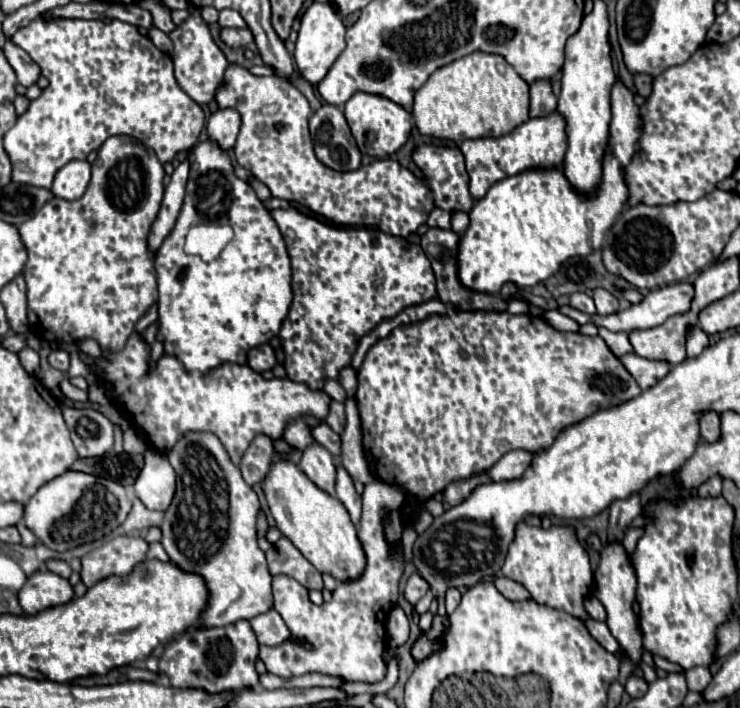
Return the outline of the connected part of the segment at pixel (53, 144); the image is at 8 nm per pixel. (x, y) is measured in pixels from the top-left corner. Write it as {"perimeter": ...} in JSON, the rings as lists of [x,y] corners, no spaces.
{"perimeter":[[[35,18],[29,26],[19,28],[11,38],[23,48],[33,62],[41,68],[41,74],[49,80],[49,86],[37,100],[31,100],[25,114],[9,128],[3,138],[5,152],[13,166],[13,182],[31,184],[37,188],[51,188],[51,182],[61,166],[71,160],[85,160],[91,150],[97,150],[109,136],[131,136],[155,150],[161,164],[171,162],[179,152],[189,152],[197,142],[203,126],[203,108],[177,84],[173,76],[173,62],[167,52],[161,52],[153,42],[139,34],[135,26],[111,20],[53,20],[45,22]]]}

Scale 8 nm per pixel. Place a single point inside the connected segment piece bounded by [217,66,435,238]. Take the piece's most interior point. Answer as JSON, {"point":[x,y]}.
{"point":[276,148]}

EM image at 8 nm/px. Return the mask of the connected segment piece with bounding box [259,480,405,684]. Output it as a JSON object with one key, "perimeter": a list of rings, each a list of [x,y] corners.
{"perimeter":[[[369,482],[365,486],[363,492],[363,514],[361,520],[357,524],[357,536],[359,542],[363,546],[365,558],[367,558],[367,566],[363,570],[363,574],[355,580],[341,580],[337,584],[337,588],[333,590],[333,600],[331,602],[323,602],[321,606],[303,606],[303,598],[301,598],[301,586],[295,580],[287,580],[287,576],[275,576],[273,578],[273,598],[275,598],[275,610],[281,614],[281,618],[285,620],[285,624],[289,626],[291,634],[297,638],[307,638],[315,650],[303,650],[301,646],[293,644],[293,642],[283,642],[283,646],[261,646],[259,658],[265,662],[267,670],[279,678],[295,678],[295,676],[303,676],[309,672],[319,672],[319,674],[327,674],[327,676],[337,676],[341,680],[353,680],[353,682],[367,682],[367,684],[375,684],[381,682],[387,676],[387,662],[383,660],[383,652],[387,648],[385,642],[385,618],[387,612],[393,610],[397,606],[399,600],[399,578],[403,574],[405,568],[405,560],[403,554],[399,552],[397,544],[387,542],[385,536],[385,528],[387,522],[391,518],[391,510],[399,510],[401,508],[401,494],[399,490],[395,490],[395,486],[387,486],[387,484],[379,484]]]}

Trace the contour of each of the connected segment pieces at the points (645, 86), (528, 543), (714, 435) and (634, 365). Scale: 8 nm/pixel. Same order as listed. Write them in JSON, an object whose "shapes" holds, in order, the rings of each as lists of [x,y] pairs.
{"shapes":[[[[637,74],[635,76],[635,86],[637,86],[637,92],[647,98],[653,90],[653,78],[647,76],[647,74]]],[[[519,522],[515,528],[515,538],[509,544],[509,550],[505,556],[503,574],[507,578],[513,578],[519,584],[523,584],[537,604],[551,606],[555,610],[581,618],[587,624],[587,630],[591,632],[591,636],[607,652],[617,656],[619,662],[625,662],[627,656],[621,650],[619,642],[609,632],[607,624],[595,622],[593,618],[589,618],[589,614],[583,608],[583,598],[589,594],[589,590],[593,586],[593,570],[589,564],[589,554],[577,538],[575,526],[555,526],[553,524],[549,530],[543,530],[539,526],[529,526],[525,522]]],[[[707,412],[701,418],[701,436],[705,442],[717,442],[721,440],[721,420],[719,414]]],[[[625,354],[621,362],[627,368],[627,372],[637,380],[641,390],[651,388],[655,382],[665,378],[671,368],[671,364],[665,360],[647,360],[647,358],[639,358],[637,354]]]]}

